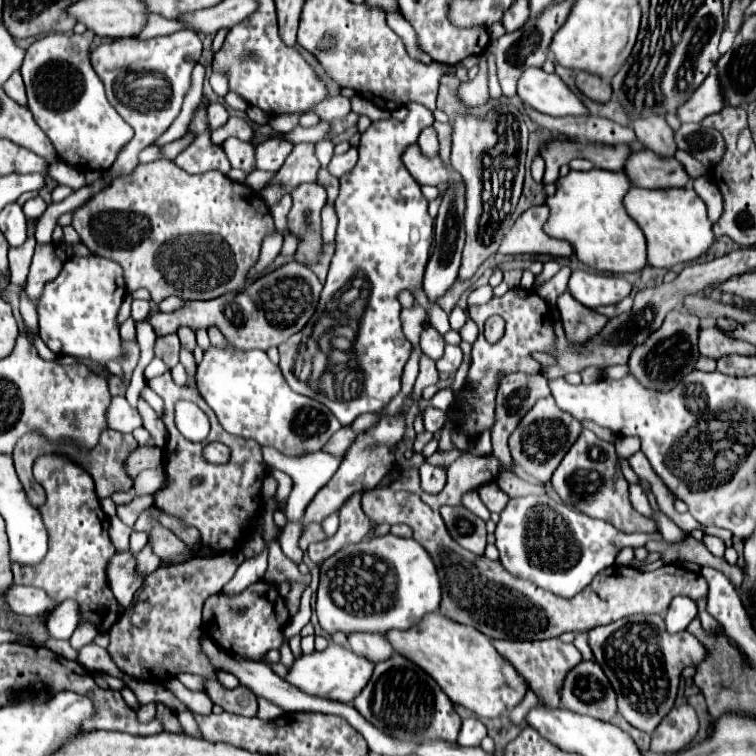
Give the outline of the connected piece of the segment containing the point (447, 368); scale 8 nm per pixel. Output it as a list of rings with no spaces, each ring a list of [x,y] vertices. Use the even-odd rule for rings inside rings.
[[[447,344],[441,360],[437,360],[437,370],[439,370],[439,372],[447,372],[447,374],[453,374],[453,372],[459,368],[461,362],[463,362],[463,352],[461,352],[461,348]]]

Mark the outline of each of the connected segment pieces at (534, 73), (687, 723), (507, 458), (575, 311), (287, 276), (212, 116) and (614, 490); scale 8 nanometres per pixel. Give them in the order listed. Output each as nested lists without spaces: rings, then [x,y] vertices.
[[[527,68],[517,82],[519,98],[549,116],[579,116],[589,114],[583,102],[565,86],[557,74],[547,74],[541,68]]]
[[[675,706],[653,732],[651,750],[657,754],[675,754],[697,736],[697,730],[699,718],[693,706]]]
[[[507,374],[501,384],[499,384],[499,390],[497,390],[497,410],[495,410],[495,426],[491,430],[491,440],[493,440],[493,456],[497,460],[501,460],[501,466],[509,466],[512,463],[511,454],[509,454],[509,448],[507,448],[507,440],[511,436],[511,432],[517,428],[517,424],[521,422],[521,418],[525,416],[525,412],[529,412],[529,408],[533,408],[533,404],[539,400],[539,398],[545,398],[549,396],[551,390],[547,386],[547,380],[545,376],[537,374],[537,376],[529,376],[529,374]]]
[[[563,292],[559,296],[557,308],[559,308],[561,322],[565,326],[569,340],[577,342],[577,344],[587,342],[607,324],[607,318],[603,314],[599,314],[599,312],[583,306],[581,302],[573,300],[573,296],[569,292]]]
[[[287,262],[275,268],[273,272],[267,272],[257,280],[249,282],[243,292],[225,294],[205,302],[185,302],[175,312],[151,314],[147,322],[153,326],[157,338],[177,334],[181,326],[189,326],[193,332],[217,326],[221,334],[227,338],[227,342],[233,344],[233,348],[269,350],[271,346],[279,346],[289,336],[303,330],[303,326],[309,322],[309,318],[317,308],[321,290],[323,284],[319,282],[319,278],[311,268],[301,266],[297,262]]]
[[[209,104],[207,112],[209,112],[209,126],[211,126],[211,130],[223,126],[227,122],[227,118],[229,118],[229,114],[227,114],[223,104]]]
[[[583,430],[579,434],[577,442],[571,446],[571,450],[565,454],[559,468],[555,470],[551,478],[551,486],[567,506],[577,508],[579,512],[591,518],[601,518],[613,524],[615,528],[619,528],[621,532],[655,532],[657,530],[651,518],[645,518],[631,506],[629,492],[627,492],[629,484],[621,474],[615,446],[611,442],[597,438],[591,430]]]

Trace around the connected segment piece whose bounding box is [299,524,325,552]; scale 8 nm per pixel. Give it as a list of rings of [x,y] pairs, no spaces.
[[[313,524],[307,532],[303,532],[303,536],[299,540],[299,548],[305,552],[311,542],[317,542],[317,540],[323,540],[323,538],[325,538],[325,534],[321,532],[321,526],[319,524]]]

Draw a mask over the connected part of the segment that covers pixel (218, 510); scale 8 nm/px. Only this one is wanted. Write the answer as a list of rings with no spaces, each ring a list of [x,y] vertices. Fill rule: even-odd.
[[[165,372],[153,380],[147,382],[147,386],[157,392],[163,400],[165,400],[165,426],[169,430],[169,438],[165,444],[165,456],[167,456],[167,464],[165,464],[165,472],[169,476],[169,486],[161,492],[157,492],[155,496],[155,504],[159,508],[163,508],[169,514],[175,514],[179,518],[183,518],[187,524],[193,524],[195,528],[199,528],[201,532],[201,542],[195,544],[191,548],[193,556],[205,556],[205,552],[213,550],[213,552],[227,552],[233,548],[233,544],[239,544],[243,540],[241,528],[243,524],[249,526],[251,520],[255,516],[259,516],[259,496],[261,496],[261,484],[263,478],[267,474],[265,462],[261,458],[261,450],[259,444],[255,440],[241,440],[239,436],[229,436],[229,432],[225,432],[215,416],[215,412],[205,404],[205,400],[189,386],[177,386],[171,380],[171,374]],[[177,400],[189,400],[193,404],[197,404],[211,420],[211,432],[207,436],[205,442],[195,444],[189,442],[187,438],[181,436],[181,432],[175,426],[175,402]],[[209,442],[223,442],[225,446],[231,448],[231,458],[225,464],[209,464],[203,458],[203,448]],[[201,476],[203,482],[201,484],[191,484],[191,478]]]

